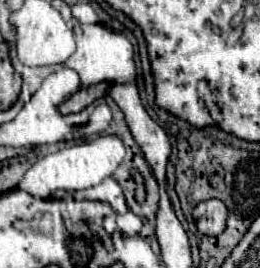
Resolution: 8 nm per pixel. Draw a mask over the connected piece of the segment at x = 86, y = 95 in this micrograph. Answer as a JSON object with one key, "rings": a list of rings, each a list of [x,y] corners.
{"rings":[[[107,81],[97,83],[97,85],[91,85],[91,87],[87,87],[87,89],[81,89],[81,91],[77,91],[75,95],[71,95],[67,101],[63,101],[63,103],[59,105],[59,113],[63,113],[63,115],[79,113],[79,111],[83,111],[87,105],[91,105],[93,101],[105,97],[105,95],[109,93],[109,89],[111,89],[111,83],[107,83]]]}

